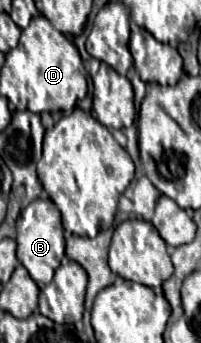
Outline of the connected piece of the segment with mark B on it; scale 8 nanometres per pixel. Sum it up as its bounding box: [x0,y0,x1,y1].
[16,198,64,288]

